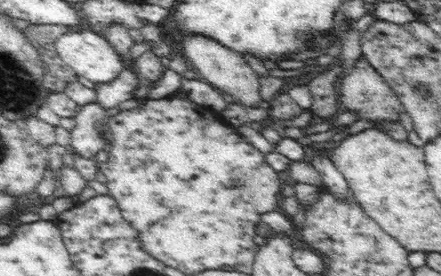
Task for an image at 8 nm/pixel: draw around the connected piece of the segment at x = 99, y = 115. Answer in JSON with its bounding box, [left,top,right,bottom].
[70,103,106,159]

